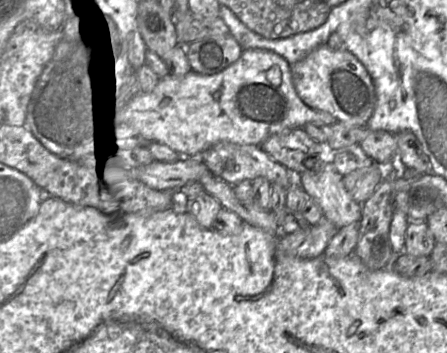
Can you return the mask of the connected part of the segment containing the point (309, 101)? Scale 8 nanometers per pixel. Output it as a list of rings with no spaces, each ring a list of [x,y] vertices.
[[[326,44],[322,45],[313,50],[304,59],[291,65],[291,71],[295,90],[307,106],[329,113],[337,122],[366,127],[376,105],[374,83],[365,67],[346,49],[335,51],[330,49]]]

